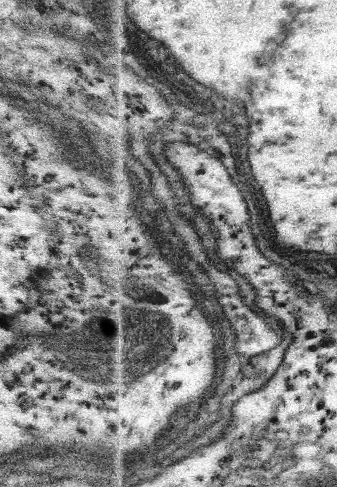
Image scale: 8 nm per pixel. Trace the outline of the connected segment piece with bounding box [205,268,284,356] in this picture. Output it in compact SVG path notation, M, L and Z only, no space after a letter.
M209 268L209 270L205 270L205 272L209 274L211 282L215 284L217 300L219 300L219 304L223 304L225 316L231 320L231 324L233 324L233 328L235 328L235 334L237 334L235 350L237 350L237 354L241 354L241 356L257 356L257 354L263 354L263 352L267 352L267 350L273 350L273 348L281 342L281 338L284 340L284 336L273 332L273 330L269 328L267 320L265 320L259 312L253 312L253 310L245 304L245 300L243 300L241 294L239 294L237 282L235 282L227 272L213 270L213 268Z

